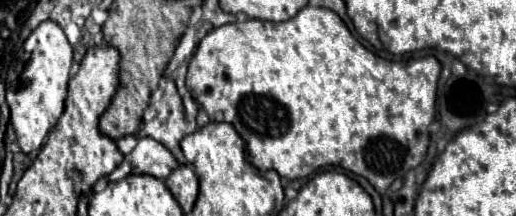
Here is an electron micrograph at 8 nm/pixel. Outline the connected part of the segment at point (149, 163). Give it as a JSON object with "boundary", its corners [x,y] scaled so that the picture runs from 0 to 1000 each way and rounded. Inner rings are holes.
{"boundary":[[[269,639],[269,667],[262,676],[262,694],[246,713],[234,769],[211,806],[211,833],[246,824],[258,796],[289,806],[320,833],[343,778],[347,778],[347,750],[339,741],[335,713],[328,713],[328,694],[320,694],[320,676],[312,676],[297,639]]]}

